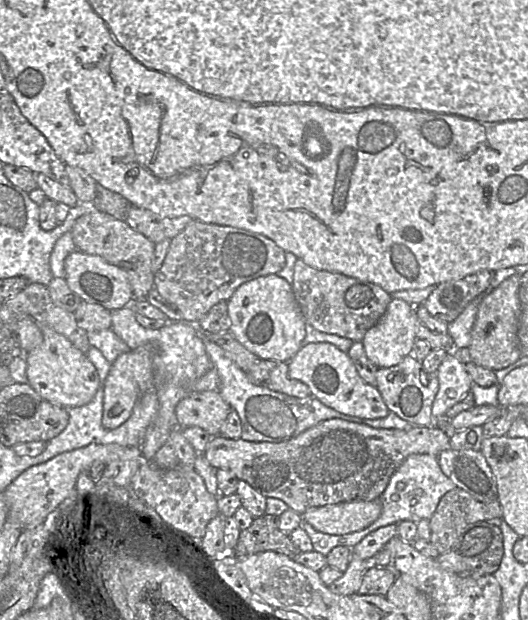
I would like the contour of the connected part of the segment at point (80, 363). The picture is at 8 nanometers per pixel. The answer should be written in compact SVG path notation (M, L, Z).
M40 326L43 342L24 354L27 383L45 400L64 408L80 407L91 402L102 382L95 365L86 353L47 326Z

